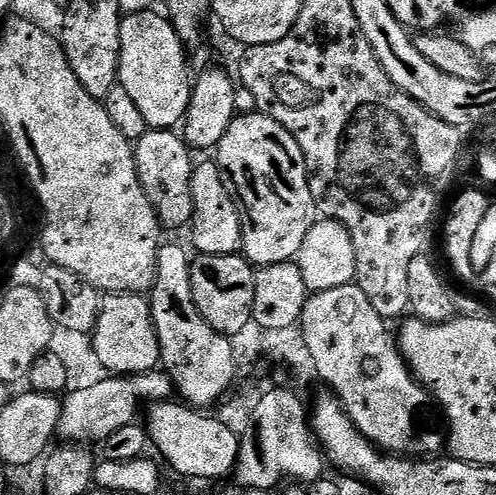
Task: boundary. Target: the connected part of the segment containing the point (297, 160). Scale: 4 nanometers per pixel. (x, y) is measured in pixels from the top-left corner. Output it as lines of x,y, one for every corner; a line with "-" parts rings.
251,110
248,116
236,115
218,144
217,154
221,182
225,182
225,190
229,190
241,214
242,255
259,268
294,261
301,250
301,242
305,242
305,234
309,234
315,224
317,209
311,193
307,159
303,157
301,146
293,138
293,134
289,134
289,130
285,130
285,126
281,126
273,118
258,110

